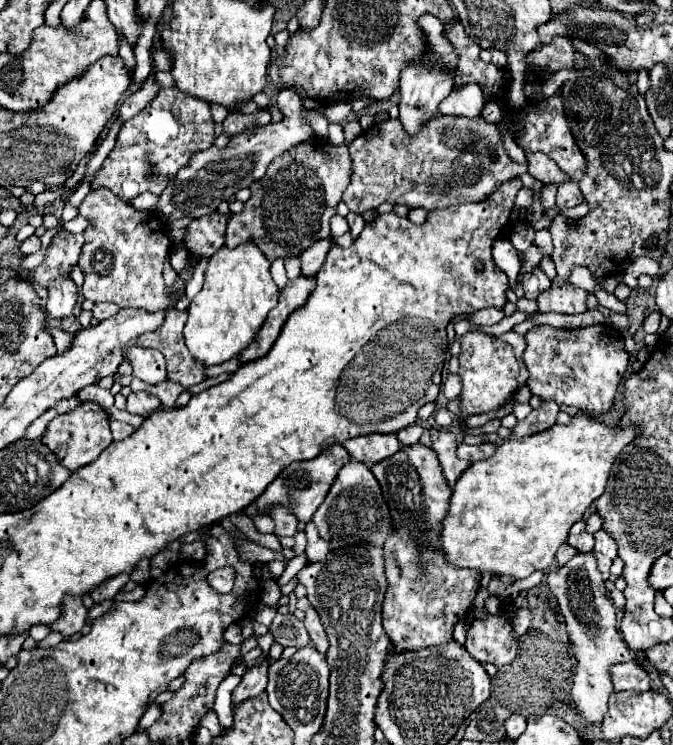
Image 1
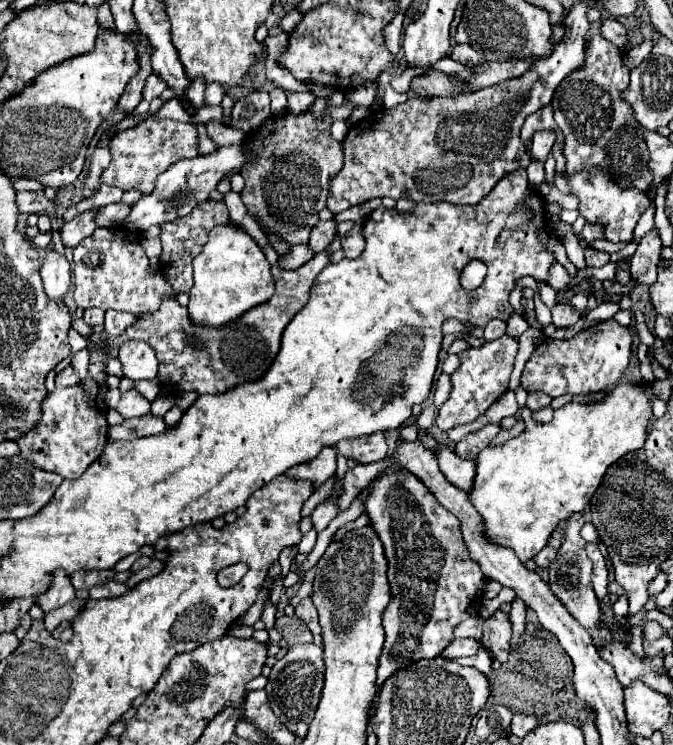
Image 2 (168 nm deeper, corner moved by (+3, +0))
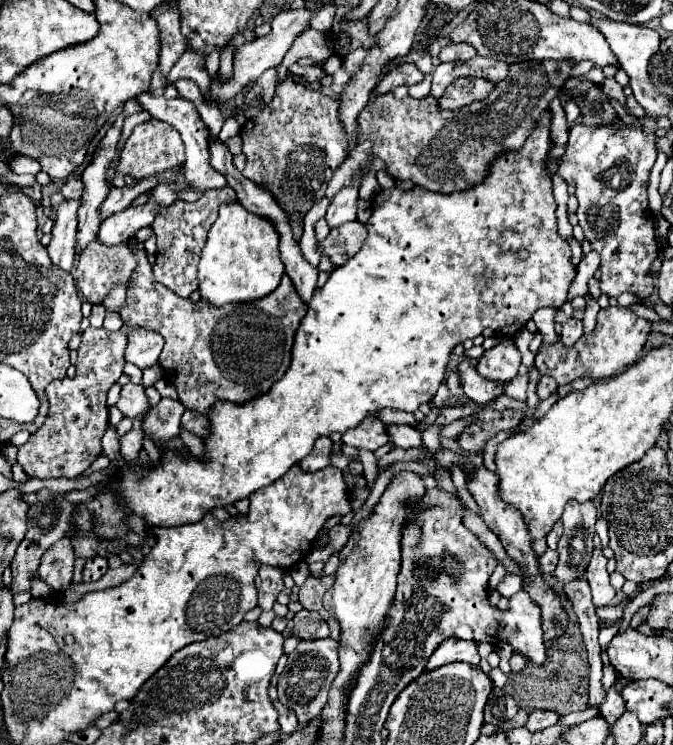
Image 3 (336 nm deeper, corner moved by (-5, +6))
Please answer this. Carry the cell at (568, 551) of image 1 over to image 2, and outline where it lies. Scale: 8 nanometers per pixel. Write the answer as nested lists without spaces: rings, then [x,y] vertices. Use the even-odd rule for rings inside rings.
[[[546,546],[546,548],[542,548],[542,550],[534,556],[534,562],[536,562],[536,566],[540,566],[540,568],[548,568],[548,566],[554,562],[554,558],[556,558],[556,550],[550,548],[550,546]]]

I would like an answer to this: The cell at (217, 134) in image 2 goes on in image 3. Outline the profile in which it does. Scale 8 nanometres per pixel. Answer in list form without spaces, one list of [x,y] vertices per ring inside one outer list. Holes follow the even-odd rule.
[[[188,48],[182,58],[178,58],[178,62],[172,66],[170,74],[166,76],[166,82],[172,84],[176,80],[182,80],[182,78],[188,78],[188,80],[194,80],[202,92],[202,96],[206,98],[206,94],[210,94],[210,84],[212,84],[212,78],[208,76],[206,68],[204,68],[204,54],[202,52],[196,52],[192,48]]]

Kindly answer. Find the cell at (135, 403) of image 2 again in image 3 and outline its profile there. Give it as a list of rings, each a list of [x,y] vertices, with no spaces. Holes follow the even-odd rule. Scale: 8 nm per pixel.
[[[130,382],[126,386],[122,386],[120,400],[116,406],[128,418],[136,418],[136,416],[144,414],[150,408],[148,396],[144,394],[144,386],[142,384],[130,384]]]

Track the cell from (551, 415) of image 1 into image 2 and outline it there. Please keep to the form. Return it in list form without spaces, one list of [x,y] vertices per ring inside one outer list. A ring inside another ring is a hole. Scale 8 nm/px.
[[[530,392],[530,394],[528,394],[528,400],[526,400],[526,406],[528,406],[532,412],[536,412],[536,410],[548,406],[550,400],[552,400],[552,398],[546,396],[546,394],[542,394],[542,392]]]

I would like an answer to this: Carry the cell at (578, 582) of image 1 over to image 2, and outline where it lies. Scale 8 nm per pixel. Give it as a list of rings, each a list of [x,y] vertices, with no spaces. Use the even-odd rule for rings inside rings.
[[[576,512],[572,514],[568,520],[566,520],[566,526],[564,526],[564,536],[562,536],[562,546],[558,550],[558,556],[556,560],[550,564],[548,572],[550,572],[550,580],[548,580],[548,586],[550,590],[558,596],[558,600],[562,600],[562,604],[568,608],[568,612],[588,630],[594,630],[598,628],[600,624],[600,602],[598,598],[594,596],[594,590],[592,590],[592,564],[590,564],[590,558],[586,556],[586,542],[582,540],[580,536],[580,528],[584,526],[584,514]]]

